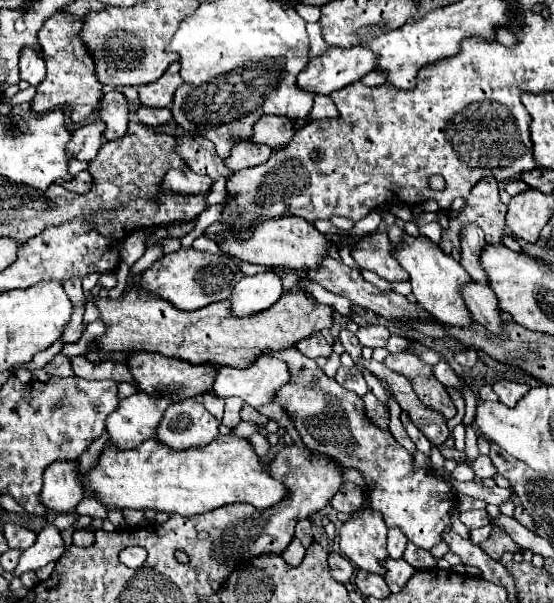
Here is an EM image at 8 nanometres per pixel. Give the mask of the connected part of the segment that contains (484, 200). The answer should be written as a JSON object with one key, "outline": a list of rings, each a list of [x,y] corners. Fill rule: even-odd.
{"outline":[[[483,178],[473,190],[467,200],[467,206],[451,218],[451,226],[455,226],[455,234],[451,236],[451,226],[449,232],[443,232],[443,238],[439,242],[441,250],[449,254],[451,258],[461,260],[461,226],[475,222],[483,232],[487,244],[501,244],[503,238],[507,236],[507,226],[505,226],[505,204],[499,200],[499,186],[495,178]]]}

